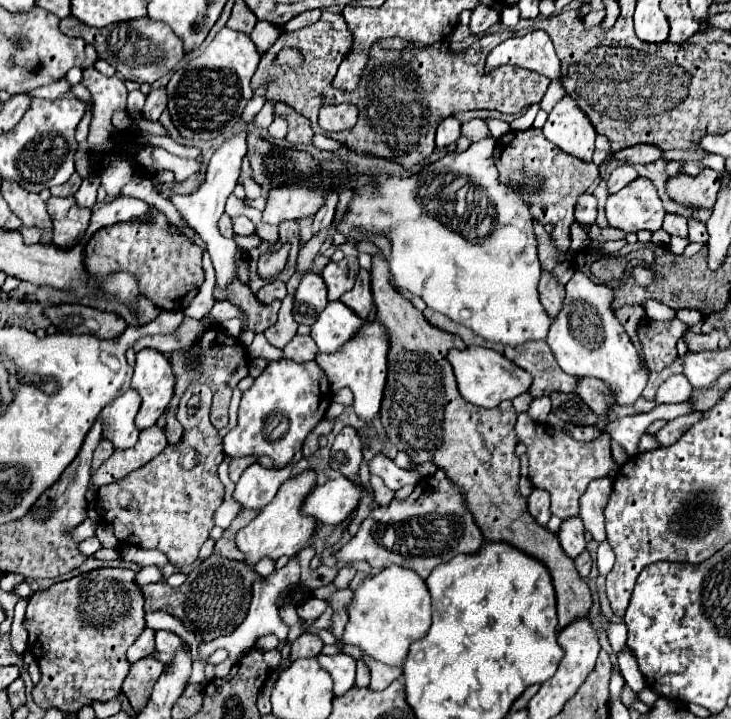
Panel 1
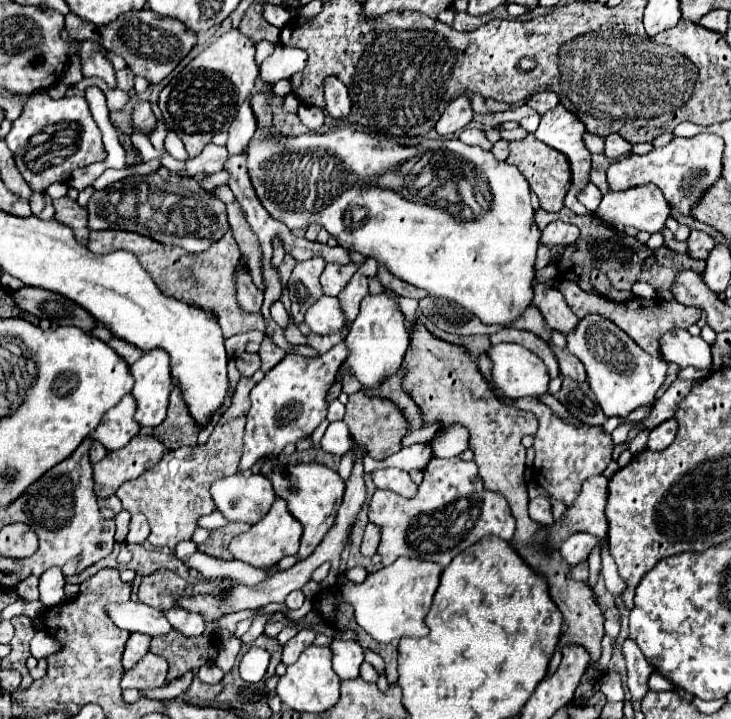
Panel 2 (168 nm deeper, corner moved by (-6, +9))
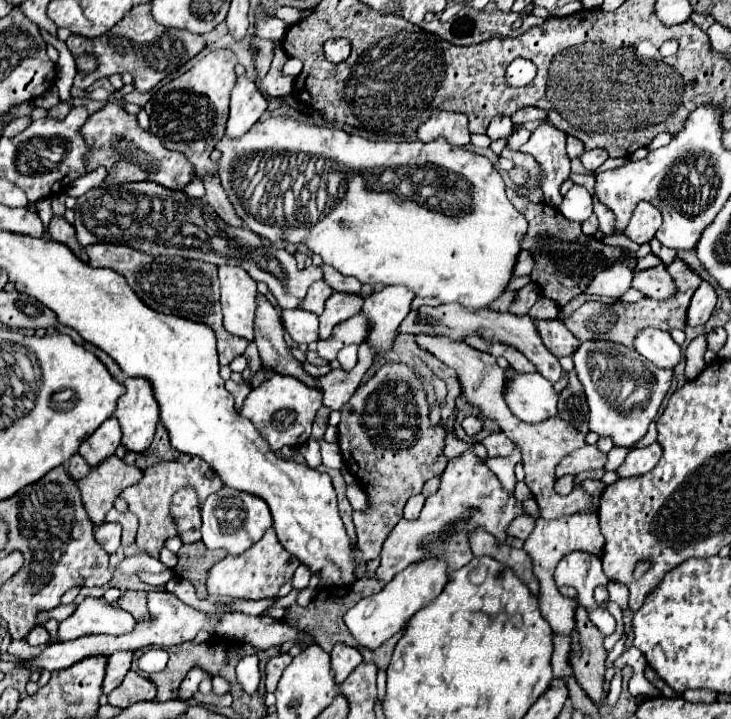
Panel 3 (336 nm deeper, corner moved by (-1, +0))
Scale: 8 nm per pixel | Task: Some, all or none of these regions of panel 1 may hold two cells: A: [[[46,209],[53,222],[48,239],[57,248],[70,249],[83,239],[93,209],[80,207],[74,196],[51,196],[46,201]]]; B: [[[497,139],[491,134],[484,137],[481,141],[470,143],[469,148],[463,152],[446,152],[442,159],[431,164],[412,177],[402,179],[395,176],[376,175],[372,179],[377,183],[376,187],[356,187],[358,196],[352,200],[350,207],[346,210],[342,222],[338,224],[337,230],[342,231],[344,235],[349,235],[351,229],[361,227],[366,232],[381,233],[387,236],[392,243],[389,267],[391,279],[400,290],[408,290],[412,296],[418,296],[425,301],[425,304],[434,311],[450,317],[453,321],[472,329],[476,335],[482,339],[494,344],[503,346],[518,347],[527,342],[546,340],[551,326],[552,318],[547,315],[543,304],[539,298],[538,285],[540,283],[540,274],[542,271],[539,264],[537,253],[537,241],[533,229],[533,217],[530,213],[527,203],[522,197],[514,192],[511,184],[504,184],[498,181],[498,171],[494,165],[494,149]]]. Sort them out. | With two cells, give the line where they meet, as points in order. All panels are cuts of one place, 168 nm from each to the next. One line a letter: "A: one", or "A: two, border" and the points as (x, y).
A: one
B: one

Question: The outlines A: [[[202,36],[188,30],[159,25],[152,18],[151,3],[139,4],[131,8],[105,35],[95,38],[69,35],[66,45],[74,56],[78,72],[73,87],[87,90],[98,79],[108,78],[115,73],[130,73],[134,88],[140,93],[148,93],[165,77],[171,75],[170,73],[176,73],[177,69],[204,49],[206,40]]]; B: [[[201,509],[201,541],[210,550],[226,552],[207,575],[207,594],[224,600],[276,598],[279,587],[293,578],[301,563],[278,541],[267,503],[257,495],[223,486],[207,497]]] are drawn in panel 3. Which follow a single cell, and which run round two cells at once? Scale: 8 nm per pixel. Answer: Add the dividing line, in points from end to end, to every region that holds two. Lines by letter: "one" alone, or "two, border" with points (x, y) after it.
A: two, border (74, 56), (93, 53), (97, 59), (95, 69), (89, 73), (78, 73)
B: two, border (272, 526), (243, 552), (239, 554), (226, 553)

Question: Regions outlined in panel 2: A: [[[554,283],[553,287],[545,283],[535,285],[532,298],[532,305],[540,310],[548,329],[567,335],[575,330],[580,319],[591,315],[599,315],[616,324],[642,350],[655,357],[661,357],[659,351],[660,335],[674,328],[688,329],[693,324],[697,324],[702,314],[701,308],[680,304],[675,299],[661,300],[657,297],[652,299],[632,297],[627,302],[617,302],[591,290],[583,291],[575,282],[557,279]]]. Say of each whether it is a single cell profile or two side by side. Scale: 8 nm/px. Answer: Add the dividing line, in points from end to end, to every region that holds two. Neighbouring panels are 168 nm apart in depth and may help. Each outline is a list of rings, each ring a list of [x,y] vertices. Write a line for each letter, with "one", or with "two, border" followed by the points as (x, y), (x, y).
A: two, border (553, 287), (562, 295), (564, 302), (579, 319)

